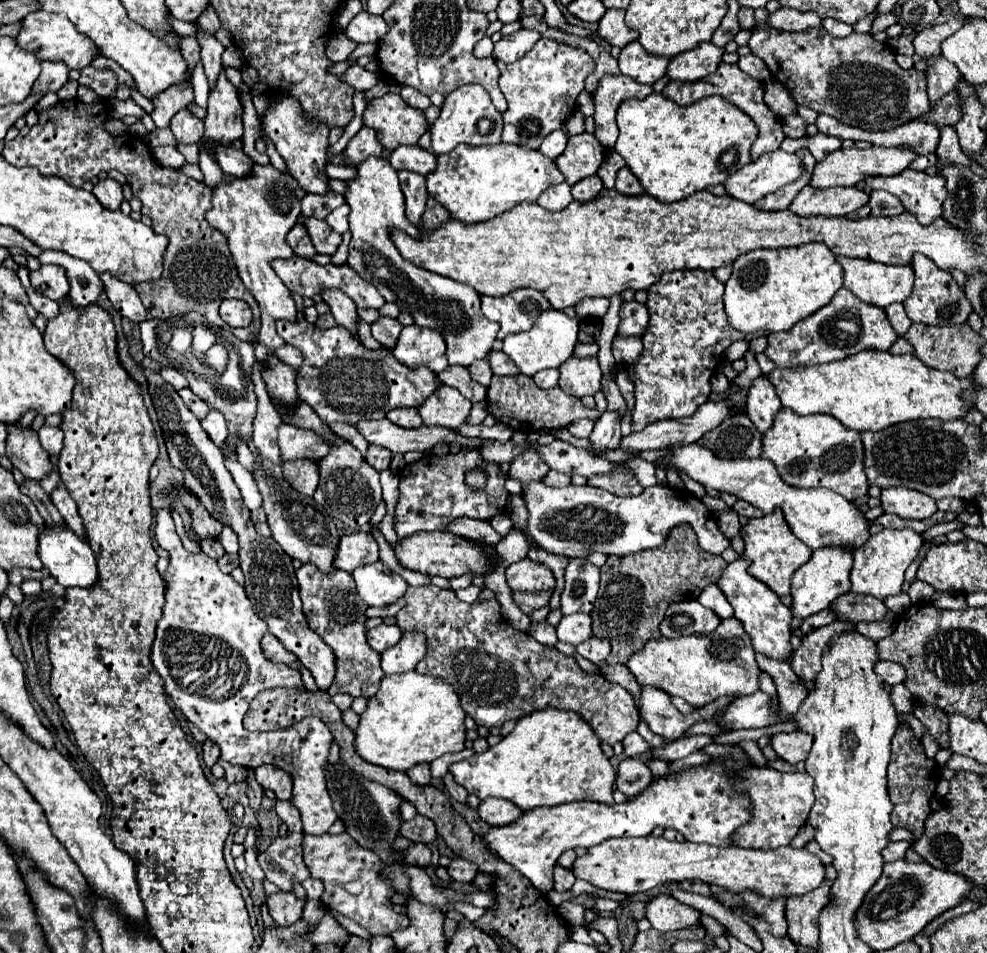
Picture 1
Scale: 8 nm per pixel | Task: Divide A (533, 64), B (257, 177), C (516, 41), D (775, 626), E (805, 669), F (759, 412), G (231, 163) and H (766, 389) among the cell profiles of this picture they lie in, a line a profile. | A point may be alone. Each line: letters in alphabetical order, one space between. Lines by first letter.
A
B
C
D
E
F H
G

